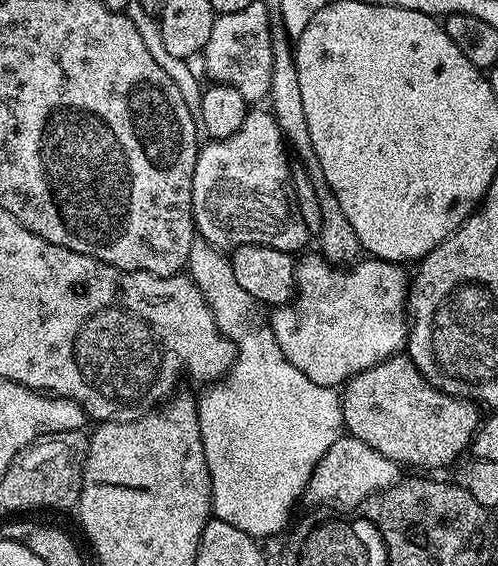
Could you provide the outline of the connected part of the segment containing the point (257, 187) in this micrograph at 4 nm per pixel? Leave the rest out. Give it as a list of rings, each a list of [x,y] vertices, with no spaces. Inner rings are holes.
[[[249,110],[238,133],[205,144],[196,152],[192,182],[192,219],[199,238],[221,249],[253,243],[289,253],[303,252],[310,236],[292,195],[293,168],[288,167],[284,135],[271,110]]]

